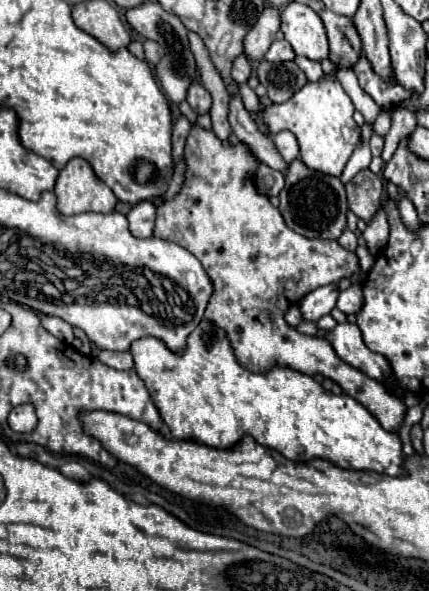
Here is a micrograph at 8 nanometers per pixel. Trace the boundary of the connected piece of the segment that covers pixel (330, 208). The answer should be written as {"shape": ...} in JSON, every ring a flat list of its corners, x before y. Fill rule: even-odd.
{"shape":[[301,159,289,163,285,173,285,187,279,195,281,205,279,211,285,223,299,235,305,237,321,237,321,239,339,239,343,229,347,227,347,203,345,203,345,187,339,177,325,175,305,167]]}

